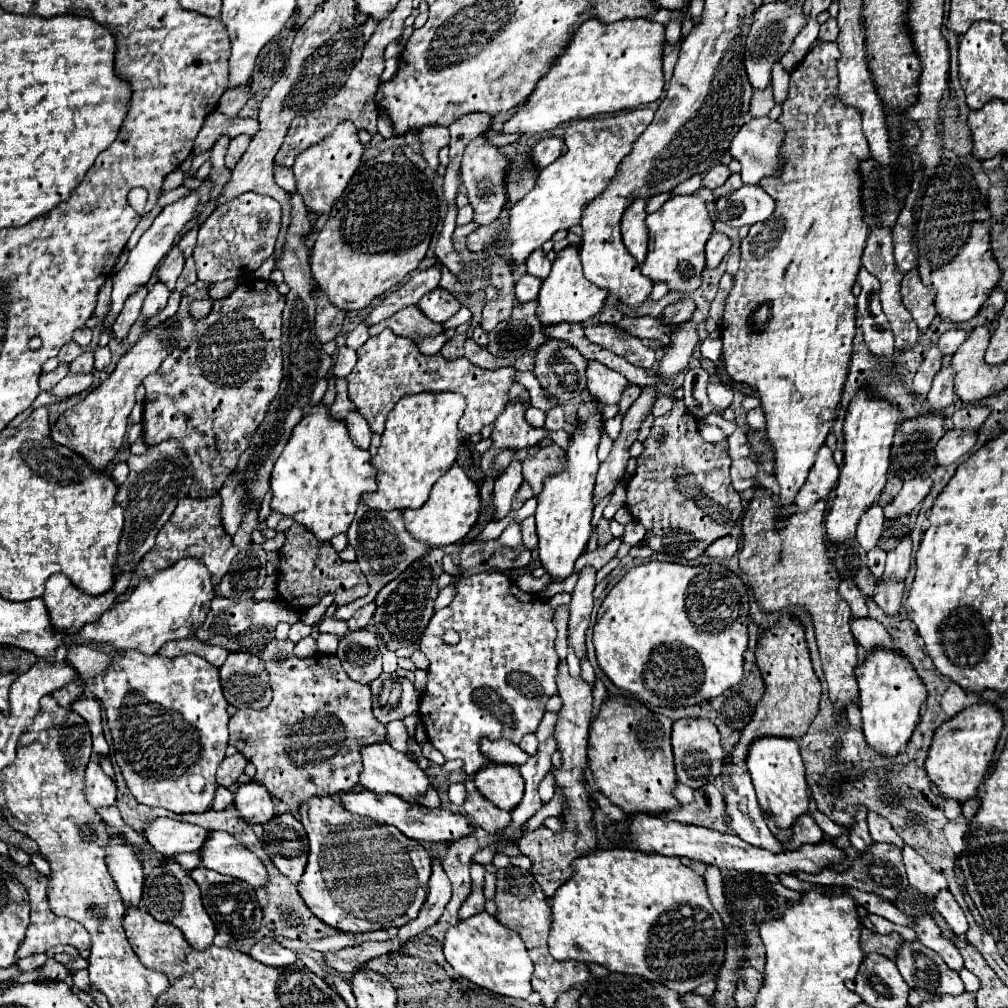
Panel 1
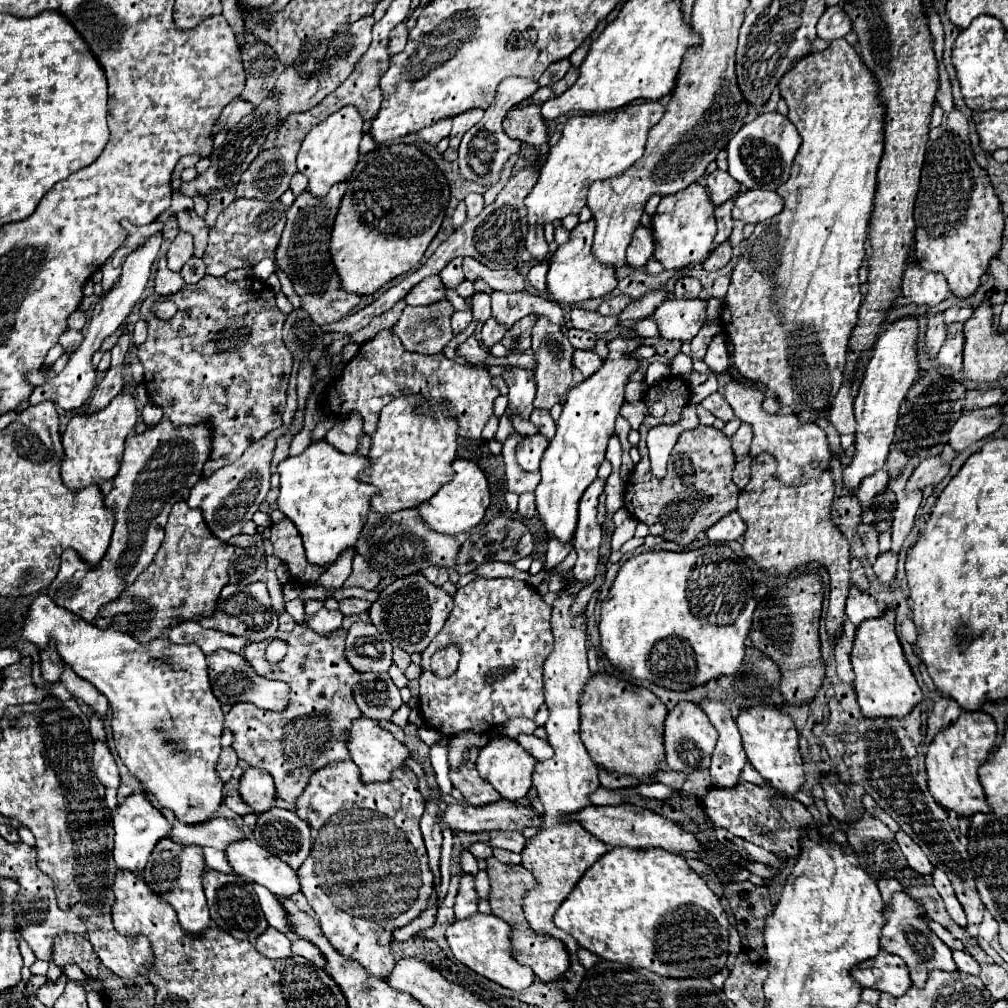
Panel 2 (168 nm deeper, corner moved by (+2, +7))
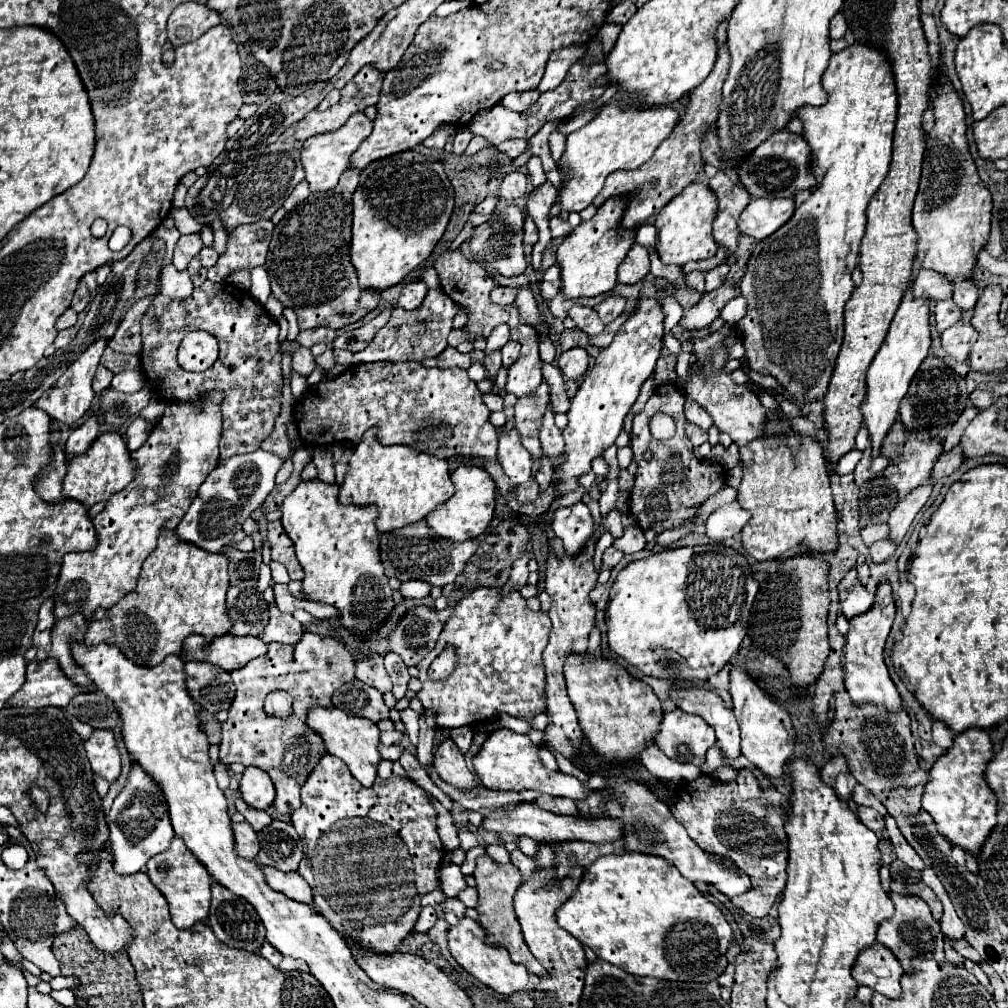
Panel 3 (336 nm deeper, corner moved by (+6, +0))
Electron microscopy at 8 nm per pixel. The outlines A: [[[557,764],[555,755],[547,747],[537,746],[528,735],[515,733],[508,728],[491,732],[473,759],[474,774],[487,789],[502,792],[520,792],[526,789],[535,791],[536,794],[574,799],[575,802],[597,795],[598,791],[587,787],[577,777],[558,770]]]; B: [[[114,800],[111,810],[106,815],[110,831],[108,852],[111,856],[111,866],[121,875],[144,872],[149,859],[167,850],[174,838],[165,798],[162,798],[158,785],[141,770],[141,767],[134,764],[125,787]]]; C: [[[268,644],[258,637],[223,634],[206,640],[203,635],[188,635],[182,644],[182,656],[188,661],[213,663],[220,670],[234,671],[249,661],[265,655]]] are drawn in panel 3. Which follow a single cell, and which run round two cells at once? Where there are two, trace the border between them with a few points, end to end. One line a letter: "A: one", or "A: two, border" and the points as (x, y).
A: two, border (538, 746), (536, 750), (538, 758), (550, 769), (557, 770)
B: one
C: one

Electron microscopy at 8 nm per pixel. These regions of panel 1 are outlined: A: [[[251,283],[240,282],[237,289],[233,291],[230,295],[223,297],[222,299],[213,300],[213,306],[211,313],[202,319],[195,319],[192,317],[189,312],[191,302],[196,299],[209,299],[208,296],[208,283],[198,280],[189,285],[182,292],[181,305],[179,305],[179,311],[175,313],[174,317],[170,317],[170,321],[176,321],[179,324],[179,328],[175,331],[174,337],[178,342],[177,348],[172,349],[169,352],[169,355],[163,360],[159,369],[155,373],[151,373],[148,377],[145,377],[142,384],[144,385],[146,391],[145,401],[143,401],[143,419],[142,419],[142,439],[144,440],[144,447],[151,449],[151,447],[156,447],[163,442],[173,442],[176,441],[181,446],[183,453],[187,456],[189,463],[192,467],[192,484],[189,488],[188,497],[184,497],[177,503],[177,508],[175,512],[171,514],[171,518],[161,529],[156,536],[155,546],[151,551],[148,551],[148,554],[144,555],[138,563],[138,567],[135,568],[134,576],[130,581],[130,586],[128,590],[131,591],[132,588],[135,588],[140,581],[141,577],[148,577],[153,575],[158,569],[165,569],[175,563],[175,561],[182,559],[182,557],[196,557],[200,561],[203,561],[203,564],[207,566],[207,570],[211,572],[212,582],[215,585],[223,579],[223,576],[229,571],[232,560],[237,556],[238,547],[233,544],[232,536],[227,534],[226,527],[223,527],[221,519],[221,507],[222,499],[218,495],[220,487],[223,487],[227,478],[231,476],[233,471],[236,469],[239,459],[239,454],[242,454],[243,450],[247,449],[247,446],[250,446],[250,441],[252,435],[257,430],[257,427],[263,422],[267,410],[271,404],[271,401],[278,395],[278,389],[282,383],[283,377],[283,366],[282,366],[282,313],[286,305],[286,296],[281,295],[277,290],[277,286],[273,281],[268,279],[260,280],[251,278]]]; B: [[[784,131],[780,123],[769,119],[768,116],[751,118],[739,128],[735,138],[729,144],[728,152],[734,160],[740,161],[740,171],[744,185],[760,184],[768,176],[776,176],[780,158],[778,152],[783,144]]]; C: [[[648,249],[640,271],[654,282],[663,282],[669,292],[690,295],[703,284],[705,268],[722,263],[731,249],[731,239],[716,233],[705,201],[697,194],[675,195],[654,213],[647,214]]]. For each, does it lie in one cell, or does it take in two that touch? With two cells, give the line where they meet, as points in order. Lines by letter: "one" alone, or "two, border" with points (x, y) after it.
A: two, border (217, 494), (203, 497), (188, 497)
B: one
C: two, border (714, 232), (709, 236), (705, 244), (706, 267)

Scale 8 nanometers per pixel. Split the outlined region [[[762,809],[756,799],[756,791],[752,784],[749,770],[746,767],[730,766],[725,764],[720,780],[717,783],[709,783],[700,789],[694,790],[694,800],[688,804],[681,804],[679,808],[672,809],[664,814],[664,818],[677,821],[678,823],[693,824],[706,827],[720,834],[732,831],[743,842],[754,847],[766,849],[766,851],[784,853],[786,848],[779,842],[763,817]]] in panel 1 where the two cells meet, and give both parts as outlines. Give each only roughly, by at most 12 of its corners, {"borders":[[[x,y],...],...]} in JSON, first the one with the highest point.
{"borders":[[[725,764],[718,785],[733,834],[784,853],[767,827],[749,770]],[[717,783],[694,790],[694,800],[664,818],[731,831]]]}

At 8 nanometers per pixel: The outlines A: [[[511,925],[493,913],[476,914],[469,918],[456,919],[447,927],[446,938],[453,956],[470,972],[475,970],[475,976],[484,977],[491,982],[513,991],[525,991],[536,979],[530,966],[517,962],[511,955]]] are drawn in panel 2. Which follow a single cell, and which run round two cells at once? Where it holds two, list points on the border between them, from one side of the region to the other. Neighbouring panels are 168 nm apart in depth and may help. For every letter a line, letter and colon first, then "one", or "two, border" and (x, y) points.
A: one

